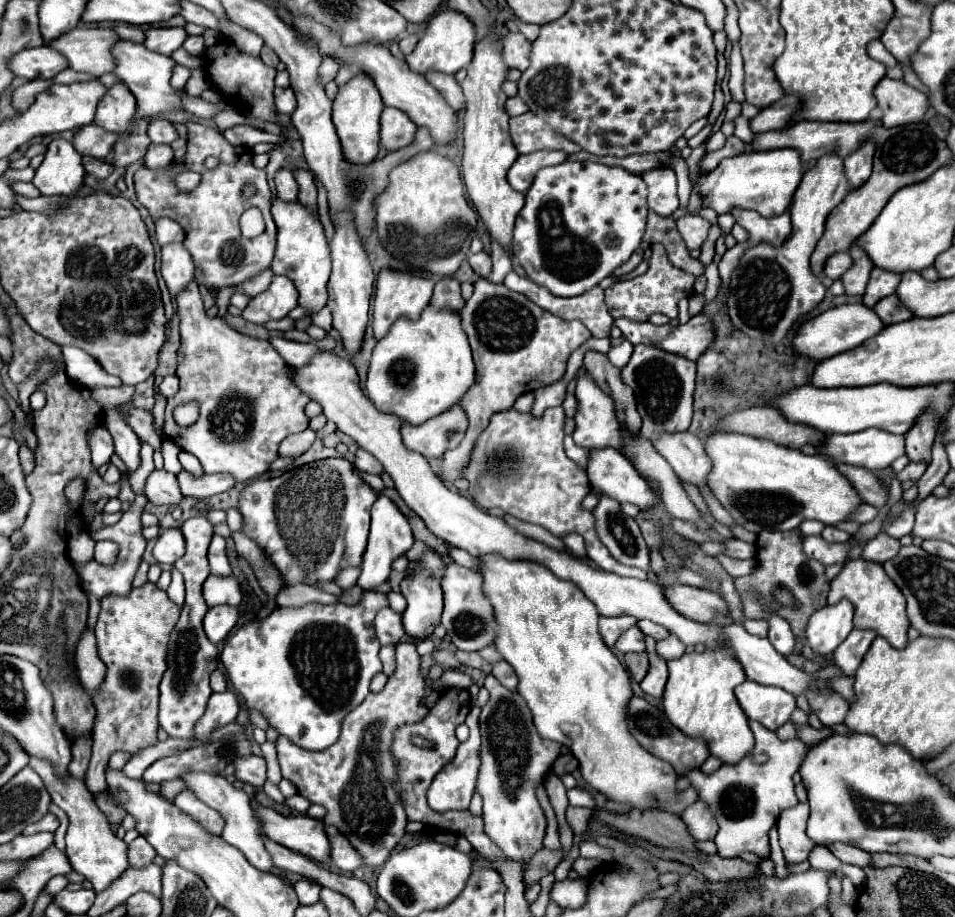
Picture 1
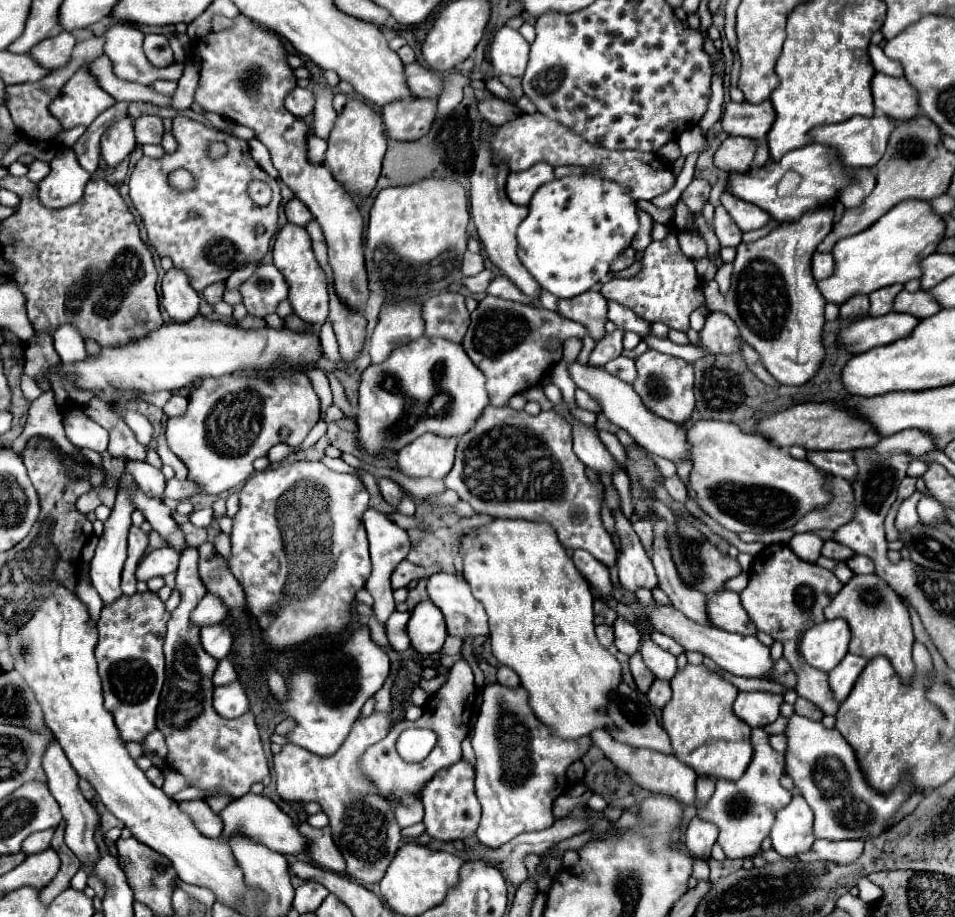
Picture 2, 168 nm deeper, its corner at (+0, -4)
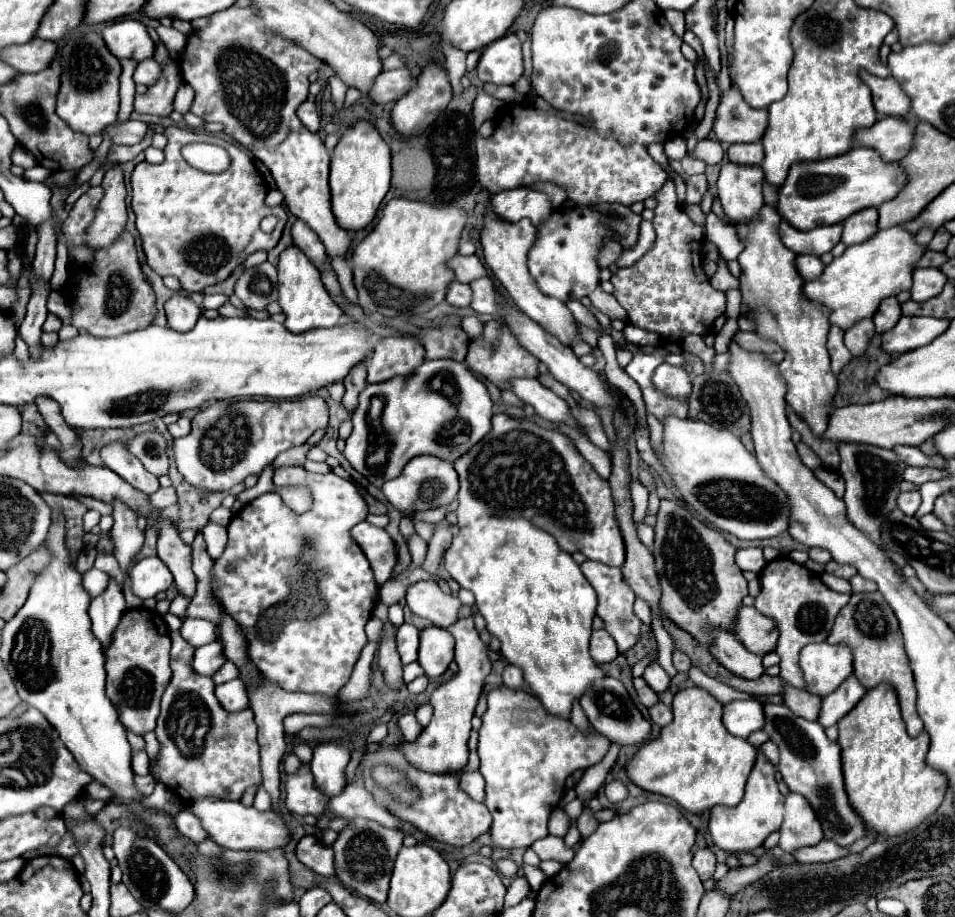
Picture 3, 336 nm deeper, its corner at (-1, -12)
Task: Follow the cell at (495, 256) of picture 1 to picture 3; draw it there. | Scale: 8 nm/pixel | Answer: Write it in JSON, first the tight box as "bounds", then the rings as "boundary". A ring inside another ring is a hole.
{"bounds":[448,280,472,308],"boundary":[[[452,280],[450,284],[448,284],[448,304],[452,304],[452,306],[458,306],[458,308],[462,308],[462,306],[470,306],[470,298],[472,298],[472,290],[470,290],[470,286],[468,284],[462,284],[462,282],[456,282],[456,280]]]}

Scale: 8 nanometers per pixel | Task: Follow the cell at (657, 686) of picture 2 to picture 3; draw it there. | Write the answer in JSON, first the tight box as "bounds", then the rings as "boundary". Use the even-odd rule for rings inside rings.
{"bounds":[648,702,672,728],"boundary":[[[658,702],[656,706],[652,706],[648,712],[650,712],[652,722],[658,724],[660,728],[664,728],[664,726],[668,726],[672,722],[672,710],[668,706],[664,706],[662,702]]]}

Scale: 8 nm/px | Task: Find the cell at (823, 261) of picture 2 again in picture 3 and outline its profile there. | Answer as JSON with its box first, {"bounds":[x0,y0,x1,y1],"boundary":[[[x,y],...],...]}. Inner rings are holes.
{"bounds":[794,254,824,282],"boundary":[[[810,254],[796,256],[794,262],[796,262],[796,270],[798,270],[798,274],[800,274],[806,282],[812,280],[812,278],[818,278],[818,276],[822,274],[822,270],[824,270],[822,260],[816,258],[816,256],[810,256]]]}

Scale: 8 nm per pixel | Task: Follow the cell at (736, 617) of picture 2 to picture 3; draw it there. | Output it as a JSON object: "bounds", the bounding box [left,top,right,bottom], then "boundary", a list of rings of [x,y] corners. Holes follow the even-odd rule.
{"bounds":[734,606,780,656],"boundary":[[[744,606],[740,610],[734,632],[740,638],[740,642],[758,656],[774,652],[780,636],[776,622],[750,606]]]}

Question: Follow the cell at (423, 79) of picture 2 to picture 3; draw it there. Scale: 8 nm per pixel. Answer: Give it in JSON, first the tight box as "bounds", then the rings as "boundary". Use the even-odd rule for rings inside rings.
{"bounds":[368,68,414,104],"boundary":[[[396,68],[388,72],[380,72],[368,90],[368,98],[376,104],[388,104],[402,98],[414,84],[408,68]]]}

